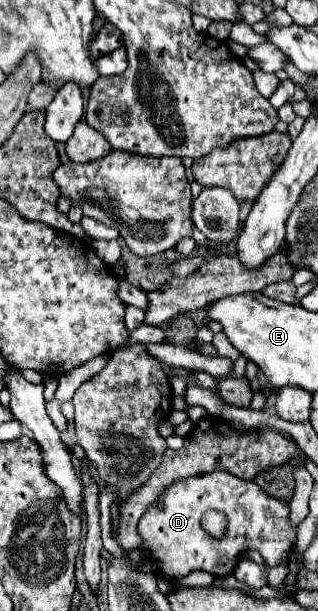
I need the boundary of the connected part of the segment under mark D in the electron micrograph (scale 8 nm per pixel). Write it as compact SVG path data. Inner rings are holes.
M213 471L201 477L191 477L171 483L161 491L159 499L147 507L139 525L143 539L141 551L167 581L187 577L191 571L207 571L215 577L229 575L241 553L249 547L257 549L269 567L275 567L283 557L289 557L295 543L295 527L289 523L289 505L269 497L257 483L239 479L227 471ZM209 509L221 511L229 519L225 537L215 539L201 527L201 515Z

